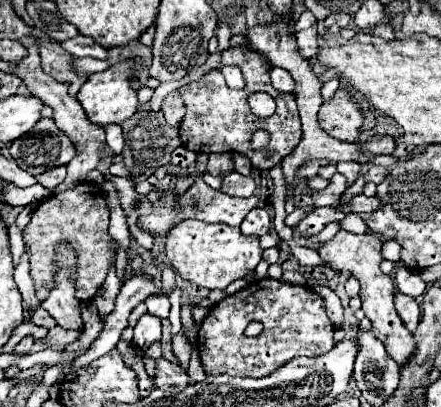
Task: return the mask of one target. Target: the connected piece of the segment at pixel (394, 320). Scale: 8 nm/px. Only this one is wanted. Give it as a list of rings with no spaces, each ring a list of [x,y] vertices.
[[[340,230],[330,242],[326,242],[320,248],[318,254],[322,256],[322,260],[326,260],[332,266],[332,270],[350,272],[360,280],[362,310],[364,310],[366,318],[372,322],[374,336],[386,346],[386,352],[390,354],[390,358],[398,366],[404,366],[404,364],[408,364],[408,360],[416,352],[416,340],[414,340],[412,332],[408,332],[408,328],[404,328],[404,324],[402,324],[402,320],[394,308],[394,282],[378,266],[382,262],[380,246],[382,246],[382,240],[376,234],[358,236],[358,234],[350,234],[346,230]]]

